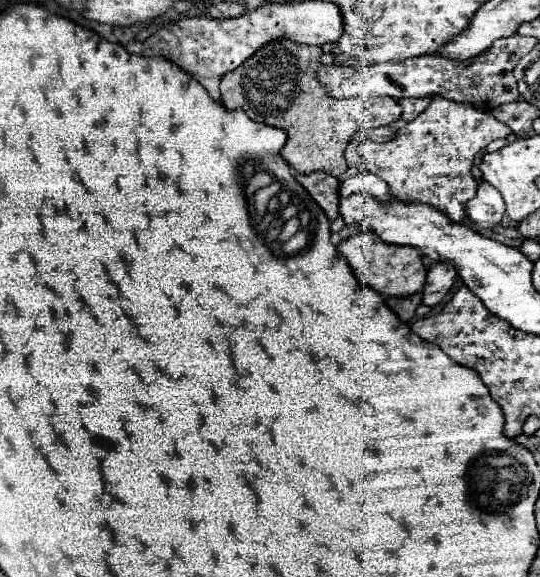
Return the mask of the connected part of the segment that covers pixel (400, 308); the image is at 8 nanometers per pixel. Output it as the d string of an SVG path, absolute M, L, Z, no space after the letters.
M412 294L404 298L386 298L386 304L398 314L402 322L412 322L416 308L422 304L422 294Z

